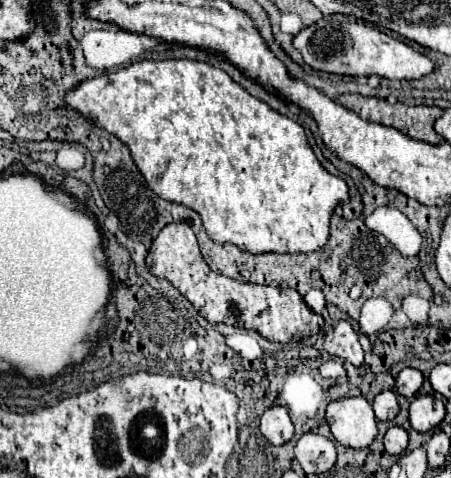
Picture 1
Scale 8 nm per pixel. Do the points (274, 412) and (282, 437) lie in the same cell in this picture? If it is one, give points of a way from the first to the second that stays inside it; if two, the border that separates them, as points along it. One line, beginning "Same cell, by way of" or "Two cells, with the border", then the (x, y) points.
Same cell, by way of (283, 418), (283, 437)

